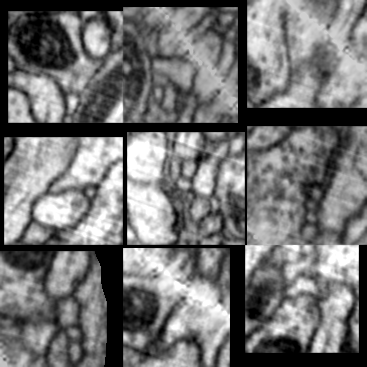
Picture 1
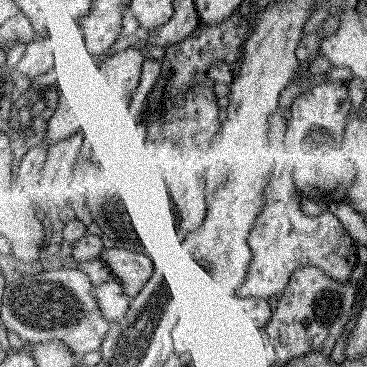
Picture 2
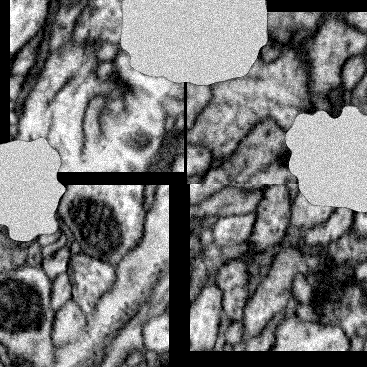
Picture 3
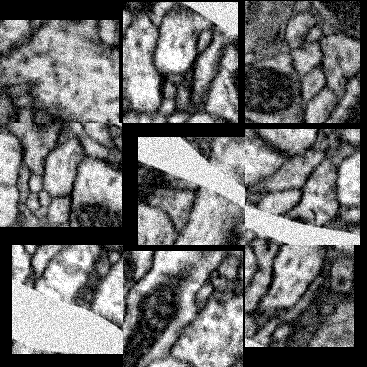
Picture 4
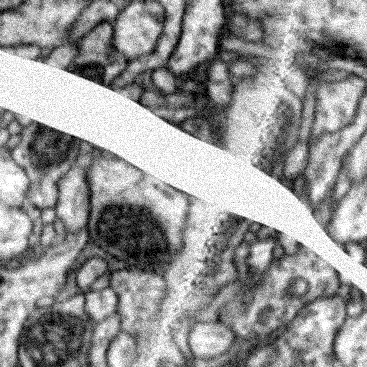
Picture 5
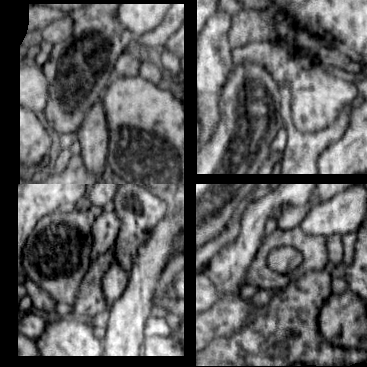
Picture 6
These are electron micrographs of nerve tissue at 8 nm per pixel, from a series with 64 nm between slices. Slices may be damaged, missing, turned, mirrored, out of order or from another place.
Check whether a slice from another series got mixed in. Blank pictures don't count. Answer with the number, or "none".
none

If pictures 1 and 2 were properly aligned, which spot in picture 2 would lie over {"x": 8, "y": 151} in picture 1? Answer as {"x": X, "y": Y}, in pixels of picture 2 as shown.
{"x": 150, "y": 276}

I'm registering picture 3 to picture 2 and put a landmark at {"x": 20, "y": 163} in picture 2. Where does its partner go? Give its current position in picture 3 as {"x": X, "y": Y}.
{"x": 233, "y": 327}

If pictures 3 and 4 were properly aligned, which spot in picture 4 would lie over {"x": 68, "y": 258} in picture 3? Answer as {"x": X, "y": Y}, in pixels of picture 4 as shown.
{"x": 321, "y": 41}

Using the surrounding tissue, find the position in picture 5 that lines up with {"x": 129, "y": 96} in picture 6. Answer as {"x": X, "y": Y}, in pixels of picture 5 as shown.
{"x": 102, "y": 169}

